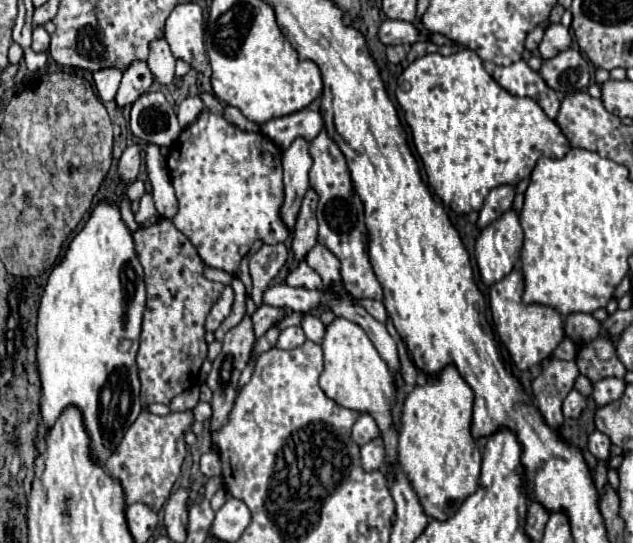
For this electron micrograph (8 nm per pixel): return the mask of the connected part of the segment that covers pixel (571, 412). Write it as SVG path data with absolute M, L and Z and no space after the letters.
M570 390L570 394L564 398L564 404L562 404L564 416L566 418L578 418L580 412L586 408L586 405L586 398L578 390Z

